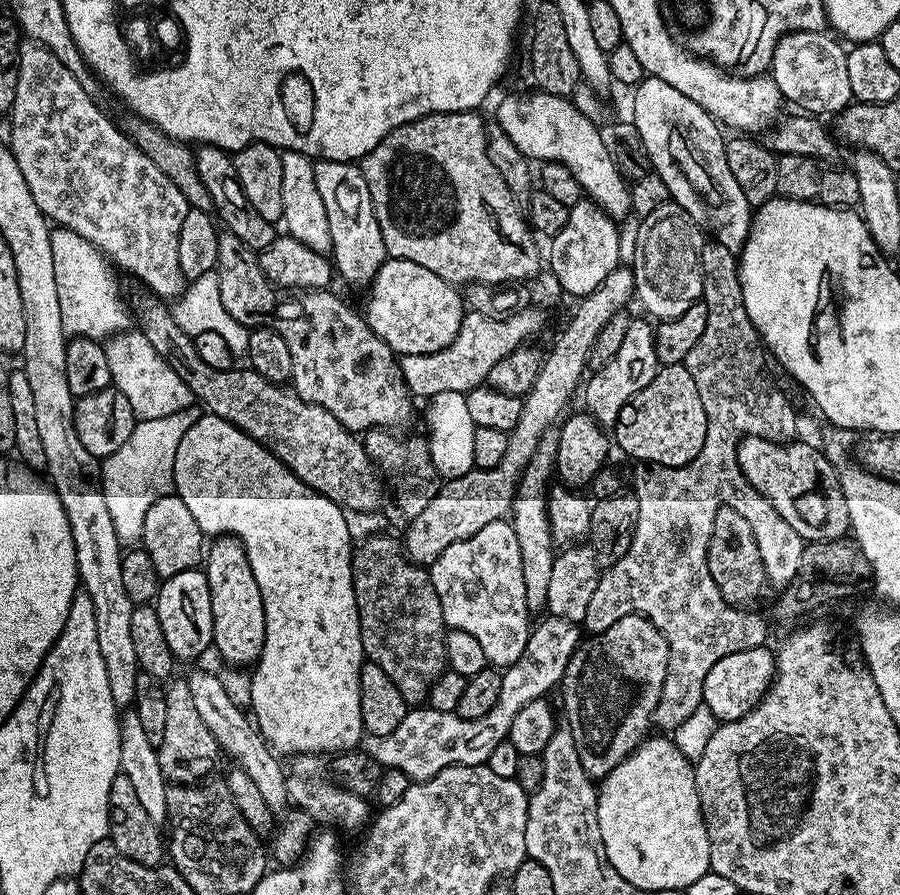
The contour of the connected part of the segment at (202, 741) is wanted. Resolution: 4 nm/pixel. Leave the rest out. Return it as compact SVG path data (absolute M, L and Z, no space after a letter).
M169 679L164 688L166 730L162 733L162 742L157 747L156 753L165 780L173 785L199 784L207 781L215 773L212 771L215 770L216 763L222 760L222 753L214 734L210 734L206 722L202 722L198 710L194 707L194 698L190 698L187 679L176 679Z

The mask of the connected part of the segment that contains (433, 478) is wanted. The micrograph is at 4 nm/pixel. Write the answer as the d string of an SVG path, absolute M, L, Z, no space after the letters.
M369 428L367 432L363 433L362 439L364 442L364 449L366 450L366 454L370 459L372 459L372 463L376 465L383 483L386 485L387 491L388 488L392 491L392 497L385 499L382 504L382 511L384 513L385 518L388 520L389 525L395 526L395 524L401 524L401 526L407 526L414 522L414 518L418 518L418 514L422 514L422 510L426 510L426 506L430 506L430 498L434 498L434 494L438 494L438 490L440 489L440 485L442 483L442 479L438 470L434 468L434 462L431 461L430 450L428 449L427 439L423 435L420 436L400 436L404 434L397 434L393 429L390 428Z

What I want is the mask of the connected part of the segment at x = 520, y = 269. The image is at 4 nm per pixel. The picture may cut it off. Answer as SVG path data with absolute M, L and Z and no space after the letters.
M479 111L470 112L431 112L428 116L418 118L409 124L403 124L393 128L370 154L366 154L359 161L362 174L366 178L366 186L370 186L370 198L374 198L374 214L378 214L378 226L382 226L382 242L386 242L386 250L389 257L394 260L405 260L406 262L418 262L418 266L426 266L426 270L438 274L448 284L463 286L466 284L495 284L503 286L513 282L528 282L528 279L542 268L542 248L536 245L537 237L530 227L525 213L516 209L517 197L502 182L502 174L498 174L496 164L490 160L488 153L488 137L490 128L484 125Z

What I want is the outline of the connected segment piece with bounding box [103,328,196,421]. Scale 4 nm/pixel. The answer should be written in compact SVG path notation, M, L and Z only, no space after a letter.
M128 328L103 341L112 383L130 402L135 421L149 421L193 407L195 396L154 346L137 329Z

